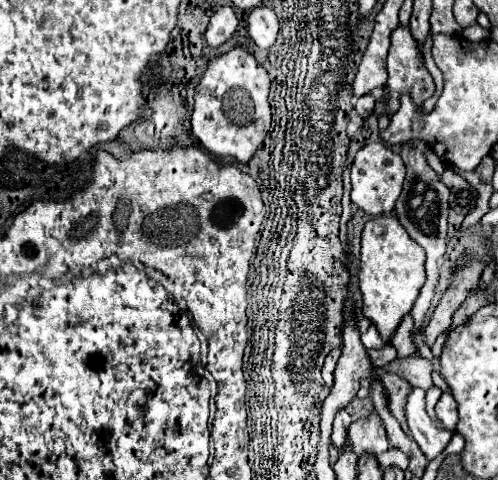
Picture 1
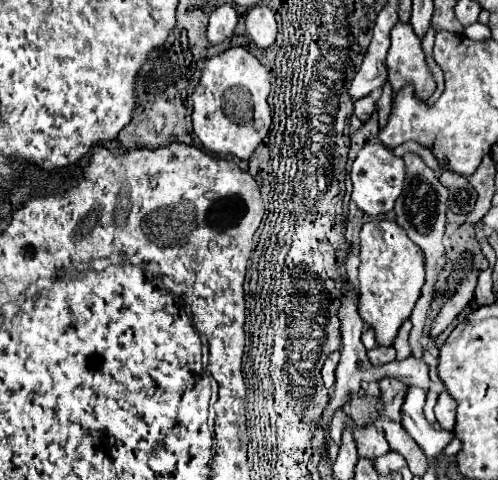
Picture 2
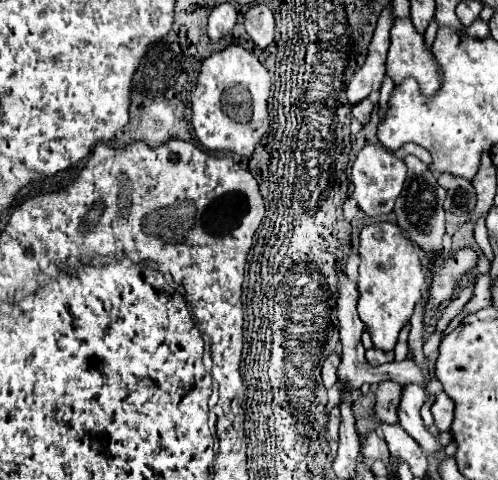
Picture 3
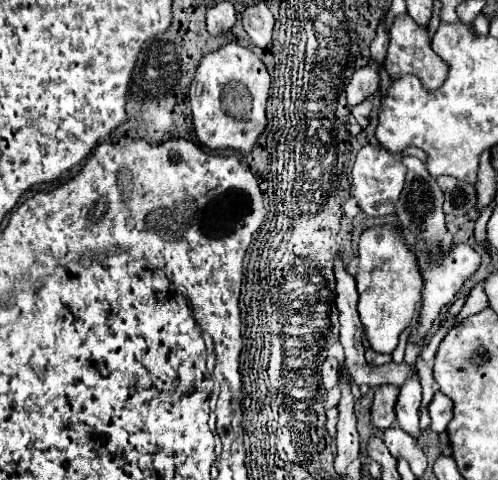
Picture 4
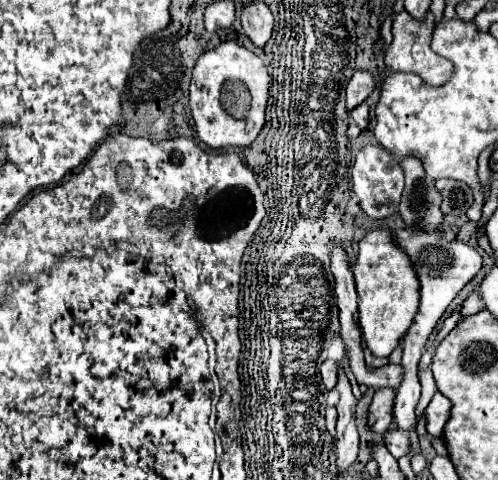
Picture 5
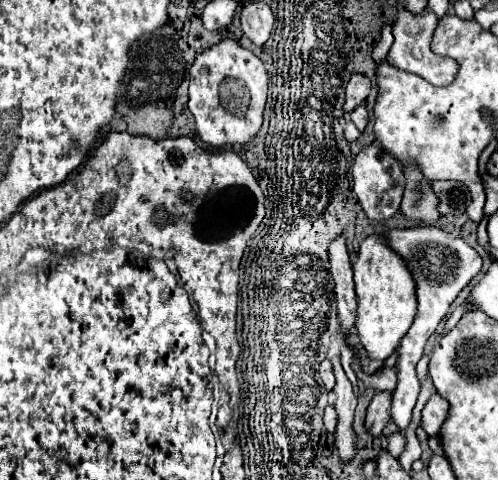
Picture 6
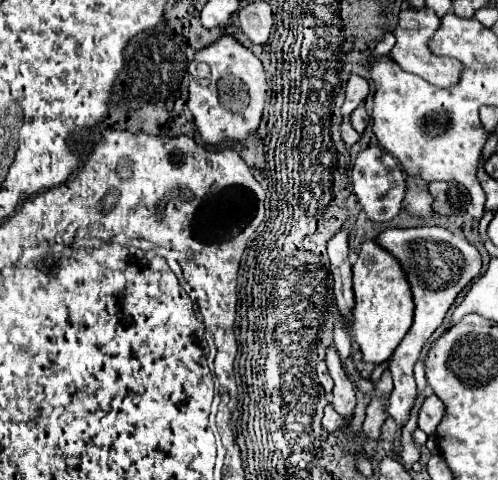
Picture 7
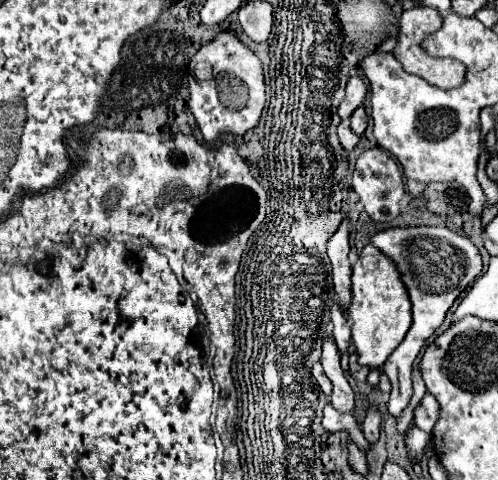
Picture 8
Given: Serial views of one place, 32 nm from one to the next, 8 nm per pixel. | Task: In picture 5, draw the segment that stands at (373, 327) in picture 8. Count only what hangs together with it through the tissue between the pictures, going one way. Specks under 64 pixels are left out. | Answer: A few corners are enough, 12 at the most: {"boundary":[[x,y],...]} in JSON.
{"boundary":[[390,230],[360,240],[362,338],[390,356],[418,312],[420,280]]}

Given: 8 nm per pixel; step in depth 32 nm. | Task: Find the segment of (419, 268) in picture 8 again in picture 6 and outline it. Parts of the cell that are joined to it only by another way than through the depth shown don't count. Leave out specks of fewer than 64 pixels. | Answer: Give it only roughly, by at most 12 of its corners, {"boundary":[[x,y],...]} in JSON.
{"boundary":[[440,228],[390,230],[416,280],[418,314],[398,348],[392,420],[406,430],[416,364],[482,258]]}

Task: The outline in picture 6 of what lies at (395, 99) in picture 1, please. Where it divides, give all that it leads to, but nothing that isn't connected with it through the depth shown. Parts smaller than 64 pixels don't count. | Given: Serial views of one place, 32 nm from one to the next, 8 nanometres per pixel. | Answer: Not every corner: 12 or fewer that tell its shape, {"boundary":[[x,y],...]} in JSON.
{"boundary":[[400,10],[386,60],[432,86],[448,86],[456,62],[430,50],[432,10]]}

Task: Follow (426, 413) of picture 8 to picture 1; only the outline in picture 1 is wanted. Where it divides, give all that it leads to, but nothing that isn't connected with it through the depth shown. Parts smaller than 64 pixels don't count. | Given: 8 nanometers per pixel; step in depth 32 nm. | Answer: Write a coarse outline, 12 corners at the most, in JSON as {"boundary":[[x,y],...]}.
{"boundary":[[444,392],[436,404],[436,416],[446,430],[458,424],[456,400]]}

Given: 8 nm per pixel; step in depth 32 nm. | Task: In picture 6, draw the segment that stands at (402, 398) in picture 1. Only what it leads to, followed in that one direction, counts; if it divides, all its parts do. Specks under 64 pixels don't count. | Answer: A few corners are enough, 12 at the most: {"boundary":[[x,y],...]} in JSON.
{"boundary":[[376,392],[366,414],[366,430],[380,436],[390,422],[392,392]]}

